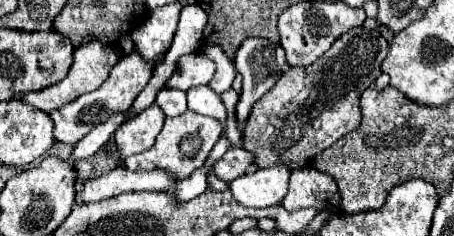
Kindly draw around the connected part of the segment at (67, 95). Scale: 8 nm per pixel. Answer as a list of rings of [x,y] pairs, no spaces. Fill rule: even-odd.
[[[88,41],[84,45],[80,45],[74,53],[74,61],[72,61],[72,67],[68,69],[68,75],[56,83],[56,85],[50,85],[48,89],[40,89],[40,93],[24,93],[22,101],[40,109],[40,111],[46,111],[46,113],[52,113],[54,109],[78,99],[80,95],[88,93],[88,91],[94,91],[98,89],[106,79],[108,79],[108,73],[110,69],[118,63],[118,57],[114,55],[114,49],[112,45],[104,45],[100,41]]]

